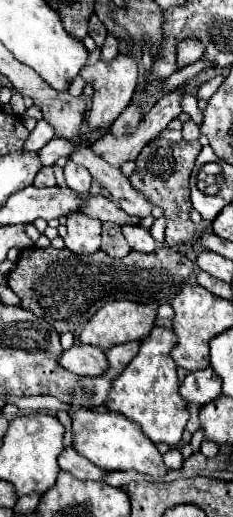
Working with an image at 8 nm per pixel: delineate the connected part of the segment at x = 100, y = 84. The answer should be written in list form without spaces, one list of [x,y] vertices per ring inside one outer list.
[[[119,55],[113,63],[95,63],[95,65],[87,65],[81,69],[79,73],[87,83],[93,85],[95,93],[93,93],[93,103],[91,103],[91,111],[87,117],[87,127],[91,131],[109,131],[113,121],[127,109],[127,105],[133,99],[135,87],[137,87],[137,63],[135,59],[129,59],[125,55]]]

